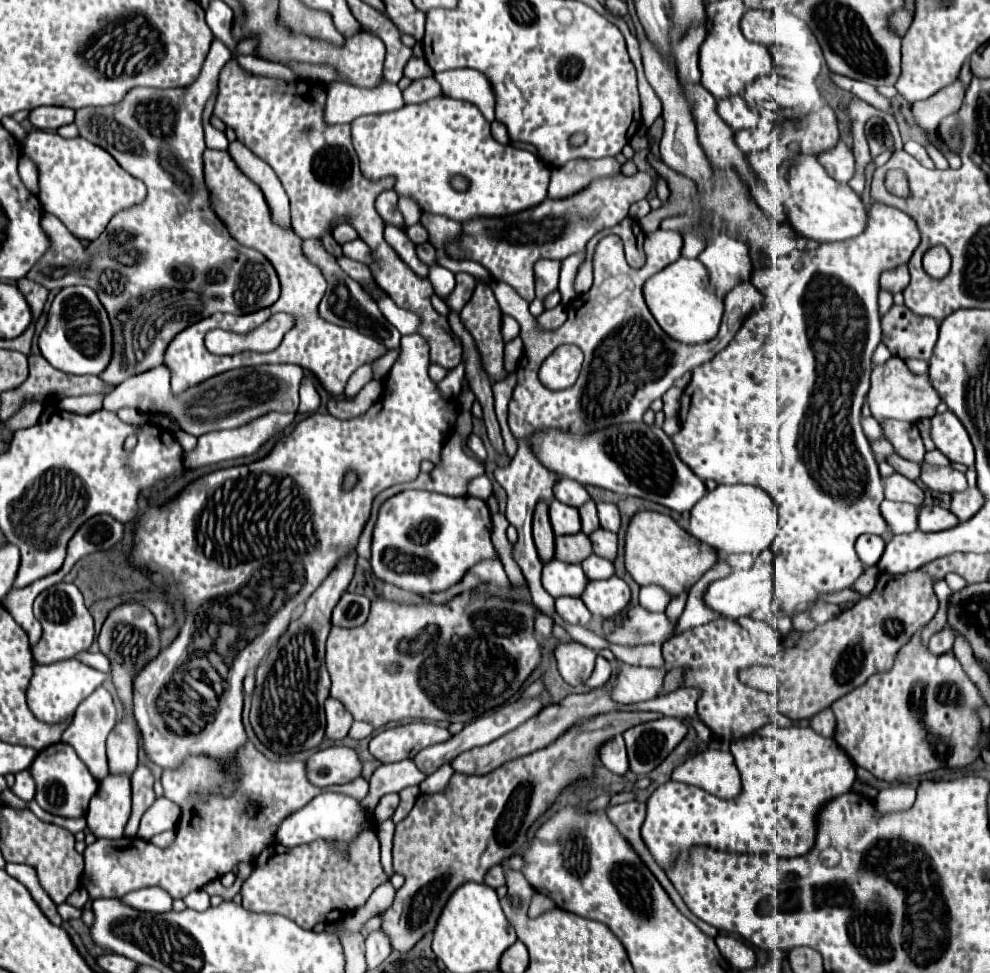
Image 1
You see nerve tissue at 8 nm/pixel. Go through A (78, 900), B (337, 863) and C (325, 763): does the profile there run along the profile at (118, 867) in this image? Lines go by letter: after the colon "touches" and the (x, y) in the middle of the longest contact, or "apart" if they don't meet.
A: touches (87, 891)
B: touches (261, 850)
C: touches (323, 786)

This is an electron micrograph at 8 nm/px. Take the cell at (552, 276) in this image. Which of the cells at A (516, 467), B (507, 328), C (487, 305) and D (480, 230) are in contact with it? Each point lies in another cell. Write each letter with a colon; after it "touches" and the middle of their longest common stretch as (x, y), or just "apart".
A: touches (530, 311)
B: apart
C: apart
D: touches (534, 275)

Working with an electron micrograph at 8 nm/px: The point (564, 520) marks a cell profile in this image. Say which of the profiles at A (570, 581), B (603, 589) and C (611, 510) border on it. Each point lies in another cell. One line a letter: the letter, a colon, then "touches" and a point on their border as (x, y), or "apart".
A: apart
B: apart
C: apart

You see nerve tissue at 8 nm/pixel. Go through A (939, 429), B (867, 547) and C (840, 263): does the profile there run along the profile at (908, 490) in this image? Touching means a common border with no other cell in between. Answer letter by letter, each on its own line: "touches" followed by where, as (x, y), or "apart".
A: apart
B: apart
C: touches (883, 488)

